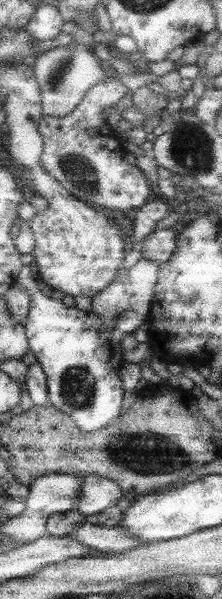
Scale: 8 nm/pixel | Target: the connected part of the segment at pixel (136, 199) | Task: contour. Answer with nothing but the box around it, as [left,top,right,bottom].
[41,75,156,217]

